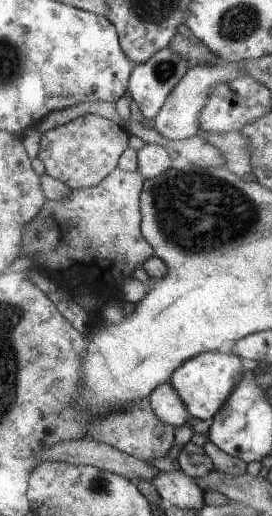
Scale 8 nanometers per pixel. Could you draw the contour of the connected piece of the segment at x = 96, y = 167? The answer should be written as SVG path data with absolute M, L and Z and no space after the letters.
M84 114L66 124L47 130L43 134L38 157L44 164L45 173L66 183L72 190L89 188L101 183L109 173L118 167L120 157L129 147L129 136L121 125L117 125L105 117L97 114Z

